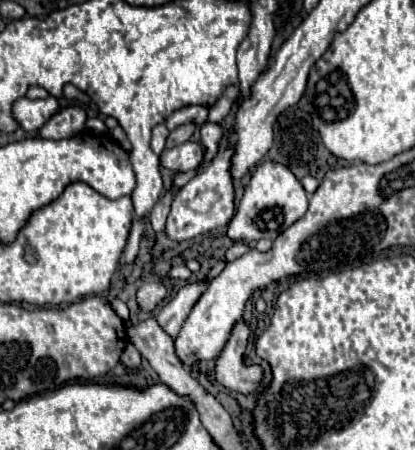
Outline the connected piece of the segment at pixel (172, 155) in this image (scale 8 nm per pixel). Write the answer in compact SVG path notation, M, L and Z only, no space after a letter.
M185 142L173 150L163 150L161 164L173 172L195 170L203 160L203 148L199 142Z

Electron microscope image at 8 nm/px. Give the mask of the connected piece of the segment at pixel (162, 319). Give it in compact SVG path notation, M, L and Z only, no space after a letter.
M199 280L199 282L191 282L187 286L183 286L175 298L171 302L167 302L159 312L157 312L157 322L161 324L161 328L175 338L183 326L183 322L187 320L191 308L195 306L195 302L201 298L201 294L205 292L207 282Z

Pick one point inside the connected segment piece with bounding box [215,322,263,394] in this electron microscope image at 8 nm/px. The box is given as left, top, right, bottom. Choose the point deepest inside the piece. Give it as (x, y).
(232, 372)

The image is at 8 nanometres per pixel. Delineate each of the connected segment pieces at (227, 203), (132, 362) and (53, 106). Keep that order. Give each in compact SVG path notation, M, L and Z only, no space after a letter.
M225 148L221 150L215 160L193 180L189 180L179 194L175 196L171 204L171 212L167 216L167 236L173 240L191 240L195 236L201 236L205 232L211 232L215 228L227 226L229 220L235 214L235 188L233 188L233 178L231 178L231 158L235 150Z
M127 346L125 352L121 354L121 362L127 366L127 368L139 368L141 366L141 354L137 352L135 346Z
M23 96L13 102L11 114L23 130L37 132L45 124L49 114L53 114L53 110L57 110L57 106L59 106L59 102L53 96L49 96L45 100L29 100Z

